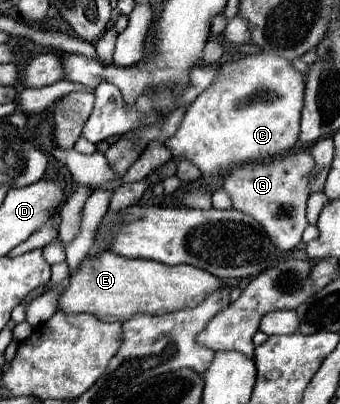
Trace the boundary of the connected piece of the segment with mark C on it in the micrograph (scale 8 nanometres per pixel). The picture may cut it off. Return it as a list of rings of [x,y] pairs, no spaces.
[[[260,53],[224,63],[218,79],[188,107],[180,129],[166,141],[174,157],[188,157],[202,175],[218,175],[230,165],[266,161],[298,143],[304,75],[290,61]]]

